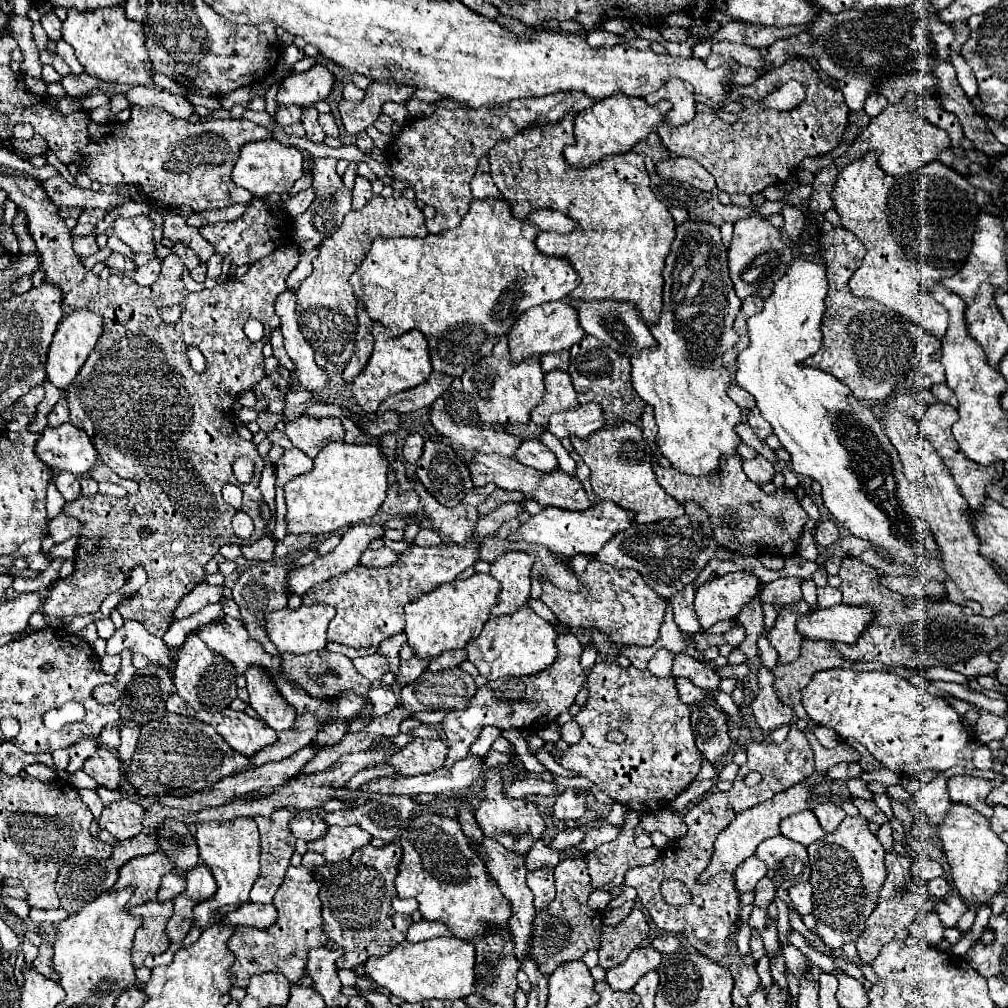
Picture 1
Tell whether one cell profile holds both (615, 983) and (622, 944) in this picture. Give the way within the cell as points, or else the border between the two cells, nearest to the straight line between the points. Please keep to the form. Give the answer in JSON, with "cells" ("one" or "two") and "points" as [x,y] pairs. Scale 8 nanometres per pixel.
{"cells":"two","points":[[607,971],[614,968],[617,964],[622,964],[635,948],[647,944]]}

